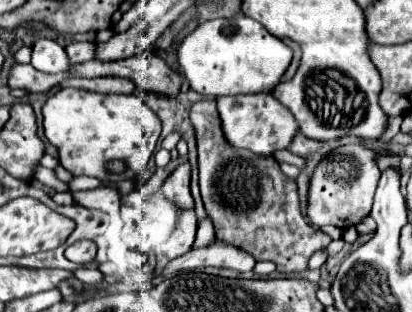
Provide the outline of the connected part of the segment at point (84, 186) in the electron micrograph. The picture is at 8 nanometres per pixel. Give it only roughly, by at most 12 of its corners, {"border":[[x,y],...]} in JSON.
{"border":[[73,177],[69,189],[87,191],[97,189],[103,183],[95,177]]}

